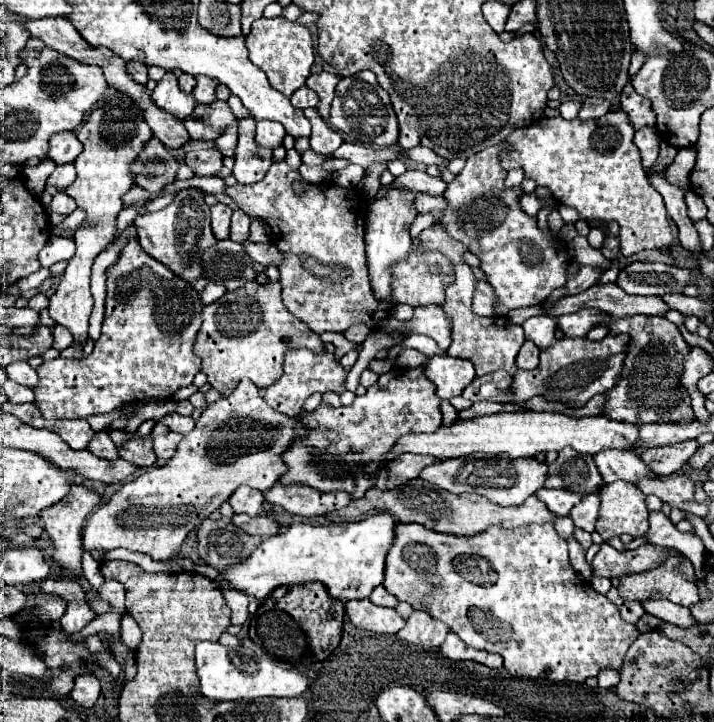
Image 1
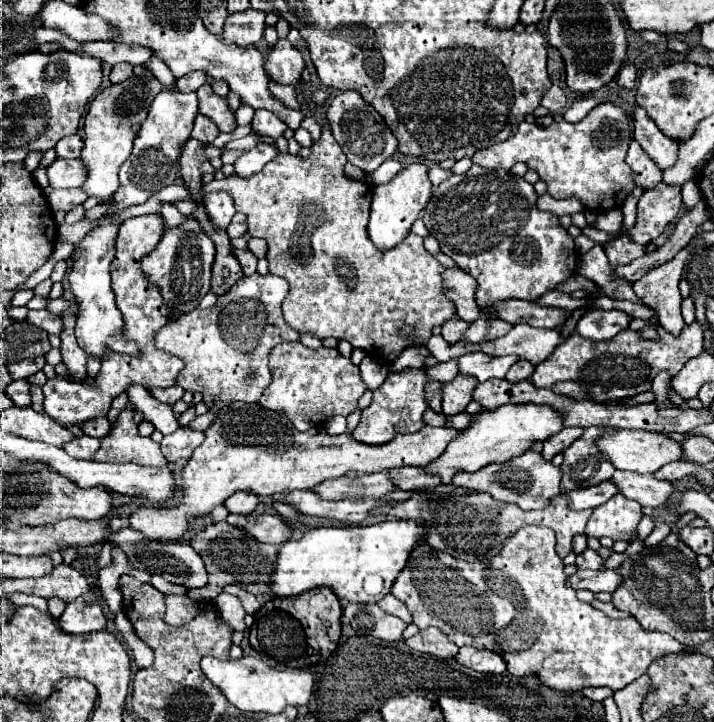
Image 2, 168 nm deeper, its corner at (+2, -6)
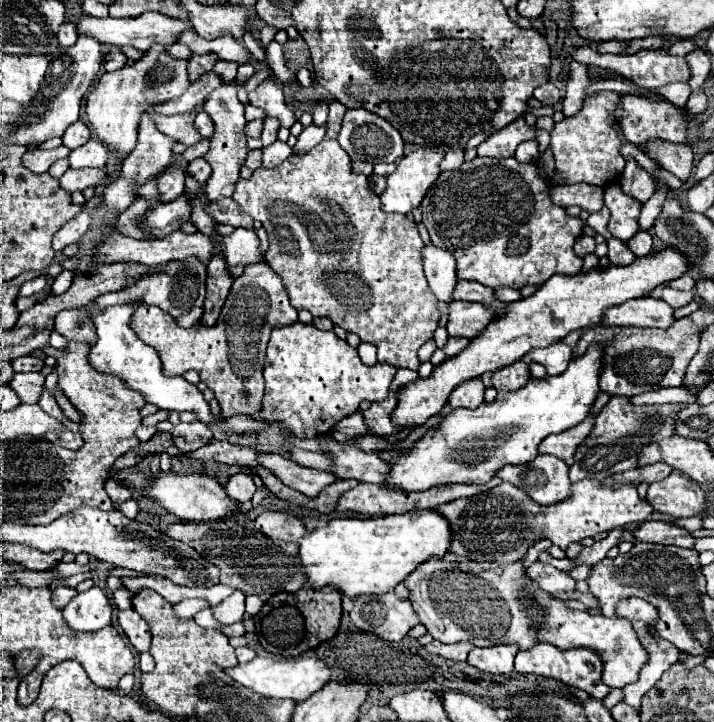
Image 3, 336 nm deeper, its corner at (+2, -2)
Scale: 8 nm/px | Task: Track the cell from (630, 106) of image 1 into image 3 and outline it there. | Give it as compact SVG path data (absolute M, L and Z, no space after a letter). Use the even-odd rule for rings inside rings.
M649 141L651 145L645 147L645 155L653 161L657 161L663 169L679 177L681 181L687 181L693 169L693 153L689 145L677 145L667 141Z

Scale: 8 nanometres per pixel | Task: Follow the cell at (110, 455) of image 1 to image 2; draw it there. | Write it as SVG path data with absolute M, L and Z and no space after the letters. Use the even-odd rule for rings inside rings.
M83 435L83 437L77 437L77 439L61 445L61 447L71 457L77 457L77 459L93 459L93 455L99 449L99 439Z

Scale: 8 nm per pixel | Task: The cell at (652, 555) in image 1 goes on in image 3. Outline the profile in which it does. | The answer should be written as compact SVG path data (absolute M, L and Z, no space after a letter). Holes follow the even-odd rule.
M535 561L527 569L527 575L531 579L535 579L539 583L539 587L545 589L547 593L567 593L567 591L577 589L577 581L567 571L559 571L549 563Z

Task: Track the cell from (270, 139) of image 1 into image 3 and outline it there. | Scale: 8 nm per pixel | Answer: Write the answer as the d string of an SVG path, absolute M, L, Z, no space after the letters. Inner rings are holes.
M265 79L255 91L251 91L249 103L253 107L263 109L267 117L275 117L281 123L281 127L289 129L297 121L293 111L285 105L285 97L283 97L281 87L273 79Z

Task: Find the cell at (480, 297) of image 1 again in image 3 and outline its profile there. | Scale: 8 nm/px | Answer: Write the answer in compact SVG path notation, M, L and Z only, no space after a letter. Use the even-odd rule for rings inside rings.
M427 245L423 249L423 261L425 261L425 277L435 297L443 303L451 303L453 289L459 281L457 263L453 261L453 255L435 245Z

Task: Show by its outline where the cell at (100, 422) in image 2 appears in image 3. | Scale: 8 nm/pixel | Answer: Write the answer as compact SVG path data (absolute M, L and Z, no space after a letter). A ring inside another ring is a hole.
M53 389L53 395L55 395L55 399L57 399L57 403L59 403L61 411L63 411L71 421L75 421L75 423L81 423L81 421L83 421L83 415L81 415L81 413L77 413L77 409L73 407L73 403L63 395L63 391L61 391L61 389Z

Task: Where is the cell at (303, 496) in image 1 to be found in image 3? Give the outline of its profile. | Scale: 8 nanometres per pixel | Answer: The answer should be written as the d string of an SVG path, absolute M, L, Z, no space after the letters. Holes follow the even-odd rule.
M493 477L491 481L483 483L483 485L465 485L465 483L457 483L457 485L437 485L433 489L427 491L413 491L413 493L405 493L399 489L391 489L391 487L381 487L381 485L369 485L369 483L361 483L353 489L349 489L347 493L343 493L337 503L335 503L335 511L343 513L343 511L353 511L353 513L361 513L365 517L381 517L381 515L395 515L395 513L407 513L413 509L433 509L437 505L449 503L453 499L459 497L471 497L471 495L479 495L483 491L493 489L495 485L499 485L501 481L497 481L497 477Z

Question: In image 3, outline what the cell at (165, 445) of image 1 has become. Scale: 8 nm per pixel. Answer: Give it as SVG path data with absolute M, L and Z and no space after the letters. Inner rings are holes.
M195 421L195 423L179 423L173 427L171 431L171 437L173 437L173 443L179 451L183 453L191 453L203 445L209 443L209 439L213 437L209 427L201 421Z

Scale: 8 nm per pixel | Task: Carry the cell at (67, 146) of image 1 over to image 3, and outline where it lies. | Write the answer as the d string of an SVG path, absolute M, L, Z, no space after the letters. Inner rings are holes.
M81 121L73 123L73 125L63 133L63 145L69 147L69 149L77 149L77 147L85 145L89 139L91 139L91 133L89 133L89 129L85 127L85 123L81 123Z

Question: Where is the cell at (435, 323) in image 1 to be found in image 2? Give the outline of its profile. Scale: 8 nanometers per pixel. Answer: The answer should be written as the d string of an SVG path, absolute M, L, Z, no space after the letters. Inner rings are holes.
M455 315L455 317L451 317L449 321L445 321L441 335L443 335L443 339L445 339L447 343L457 343L457 341L463 339L463 333L465 333L467 327L469 327L469 323L461 321L461 319Z

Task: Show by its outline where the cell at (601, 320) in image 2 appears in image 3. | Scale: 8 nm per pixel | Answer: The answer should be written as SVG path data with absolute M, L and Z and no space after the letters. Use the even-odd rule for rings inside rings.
M641 297L631 299L621 305L609 307L603 313L601 325L603 327L661 327L667 329L675 321L673 309L655 297Z

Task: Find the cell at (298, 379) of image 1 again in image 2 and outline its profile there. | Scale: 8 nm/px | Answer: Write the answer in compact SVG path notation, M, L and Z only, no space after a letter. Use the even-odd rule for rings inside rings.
M299 341L279 343L271 349L269 369L273 381L259 397L259 405L285 415L299 432L321 427L327 417L333 415L347 417L355 411L359 397L367 391L367 385L359 375L359 367L337 349L329 347L309 349Z

